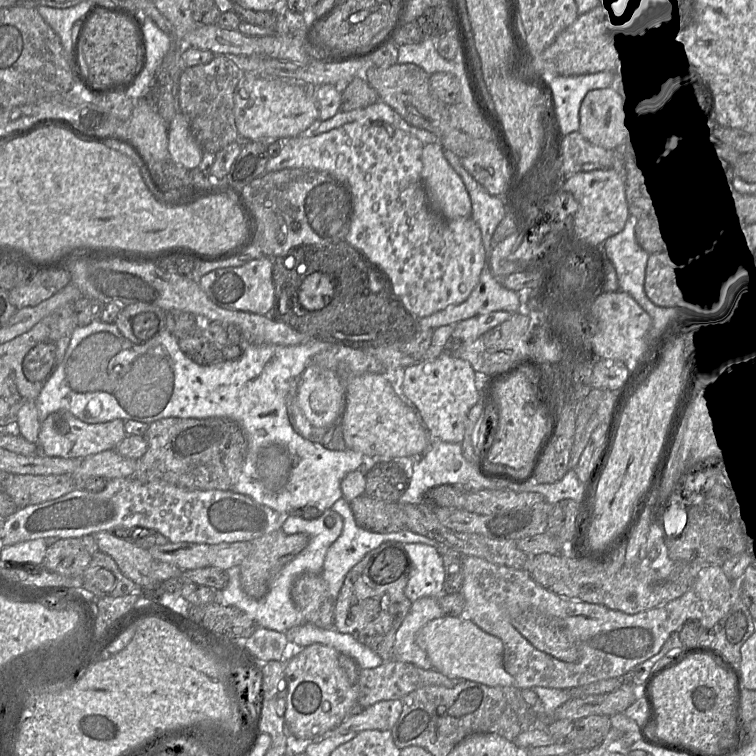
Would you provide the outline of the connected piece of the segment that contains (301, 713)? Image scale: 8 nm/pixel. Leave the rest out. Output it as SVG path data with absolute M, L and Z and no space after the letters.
M320 643L304 647L287 661L285 721L290 733L298 739L312 739L341 724L358 704L360 670L351 657Z

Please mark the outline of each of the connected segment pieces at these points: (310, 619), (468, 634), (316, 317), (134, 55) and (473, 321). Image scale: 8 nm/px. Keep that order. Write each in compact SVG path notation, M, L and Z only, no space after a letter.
M303 573L291 588L291 598L305 623L322 629L334 629L335 604L321 574Z
M444 615L428 622L417 634L418 645L427 653L433 668L454 680L469 680L486 686L516 686L503 665L504 643L470 620Z
M339 241L329 245L299 245L290 249L286 254L273 259L273 283L275 287L274 304L271 312L273 319L284 323L293 330L308 335L311 340L323 341L329 344L339 344L352 348L374 348L382 345L398 344L412 340L420 331L419 319L410 312L394 293L390 276L384 271L385 281L375 278L375 263L366 258L363 252L347 241Z
M99 9L86 23L79 40L79 62L87 83L106 90L131 79L143 62L142 42L135 21L120 12Z
M495 311L460 321L453 326L453 336L461 339L463 343L471 343L487 331L510 319L513 314L507 311Z

